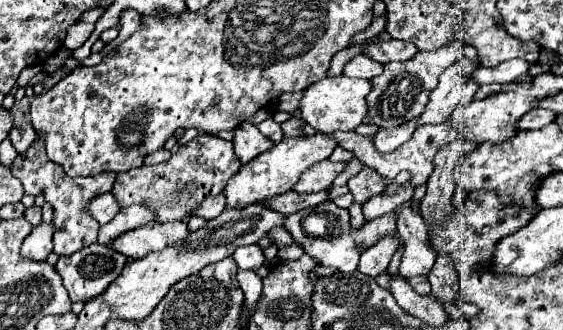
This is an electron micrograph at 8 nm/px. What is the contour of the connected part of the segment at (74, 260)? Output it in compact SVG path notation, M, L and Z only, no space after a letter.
M92 243L80 251L76 251L70 257L60 255L54 269L62 277L62 285L66 287L72 301L88 301L88 299L92 299L92 295L100 295L100 291L104 291L104 287L108 287L108 283L112 283L112 279L116 279L116 275L120 275L126 261L128 261L128 257L112 251L110 247Z

